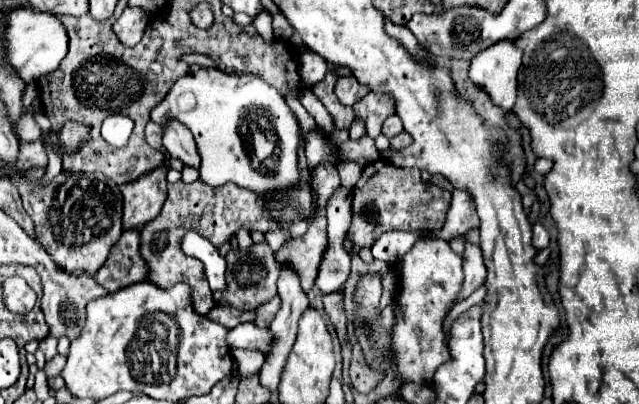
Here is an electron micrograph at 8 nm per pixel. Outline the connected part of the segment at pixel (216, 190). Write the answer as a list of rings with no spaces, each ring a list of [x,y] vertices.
[[[176,181],[168,185],[168,199],[156,219],[144,225],[140,231],[142,239],[142,255],[150,265],[150,281],[158,287],[172,287],[172,283],[188,283],[192,287],[192,299],[196,313],[206,315],[214,307],[214,297],[208,287],[208,281],[204,279],[204,265],[200,265],[198,259],[192,259],[182,253],[182,237],[188,231],[196,231],[204,235],[216,249],[220,249],[226,241],[230,241],[238,229],[246,231],[268,231],[268,223],[260,211],[260,205],[256,203],[256,195],[252,191],[236,187],[234,183],[226,183],[220,187],[210,187],[204,181],[184,183]]]

